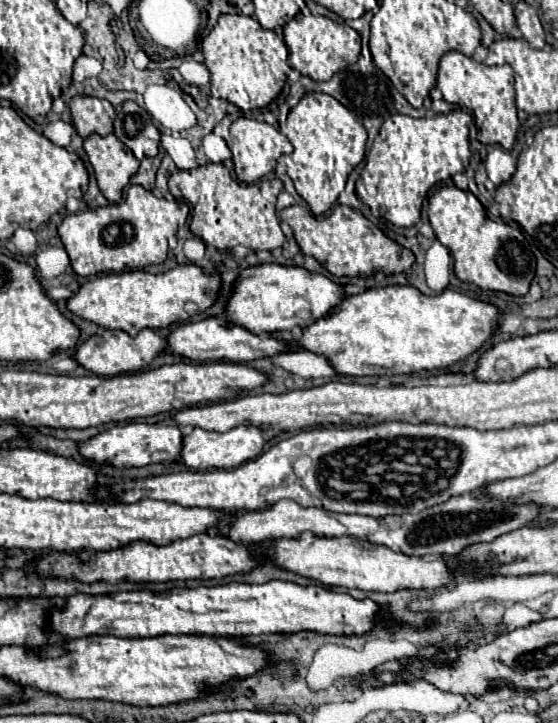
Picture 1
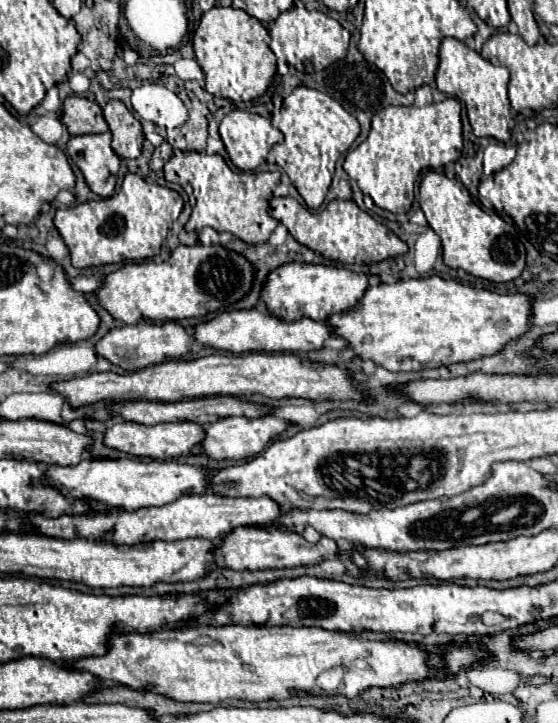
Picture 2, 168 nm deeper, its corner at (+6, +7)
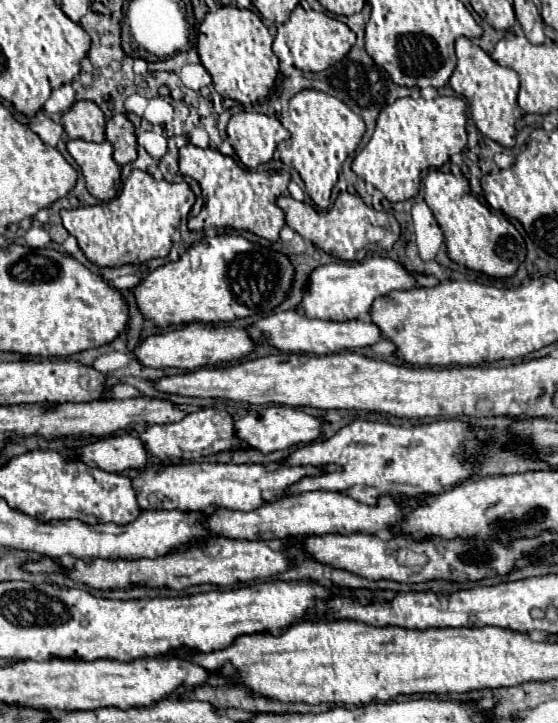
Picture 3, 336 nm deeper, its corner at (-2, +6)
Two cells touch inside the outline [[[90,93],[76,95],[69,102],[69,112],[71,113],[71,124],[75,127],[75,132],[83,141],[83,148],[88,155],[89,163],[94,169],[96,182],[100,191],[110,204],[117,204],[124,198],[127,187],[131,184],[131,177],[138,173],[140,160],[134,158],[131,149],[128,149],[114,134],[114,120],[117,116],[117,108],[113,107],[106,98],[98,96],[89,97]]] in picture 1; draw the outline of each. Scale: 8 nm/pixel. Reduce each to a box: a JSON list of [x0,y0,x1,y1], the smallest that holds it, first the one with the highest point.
[[69,94,117,139],[83,132,140,204]]

